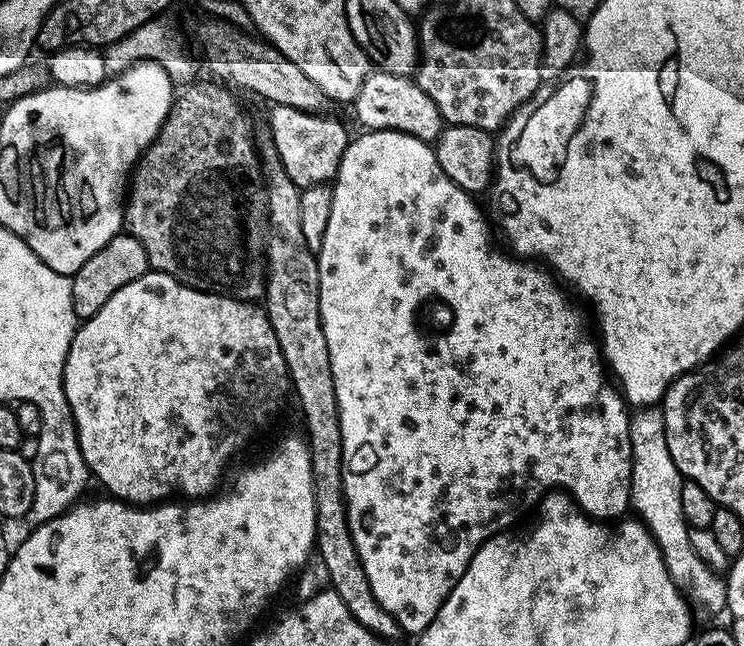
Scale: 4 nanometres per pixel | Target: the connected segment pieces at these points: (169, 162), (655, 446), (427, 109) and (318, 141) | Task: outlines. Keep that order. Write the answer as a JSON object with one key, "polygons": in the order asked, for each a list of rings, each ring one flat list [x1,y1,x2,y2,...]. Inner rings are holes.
{"polygons":[[[208,82,208,83,212,83,212,84,196,84,196,83,193,83,193,84,192,84,192,85,191,85,191,86,188,86,188,87,192,87,192,86,193,86,193,88,188,88,188,89,186,89,186,90,185,90,185,92,184,92,184,93,182,93,182,94,181,94,181,96,180,96,180,93,179,93,179,95,177,95,177,96,176,96,176,97,175,97,175,99,173,99,173,101,172,101,172,109,171,109,171,110,170,110,170,114,169,114,169,115,168,115,168,117,167,117,167,118,166,118,166,122,165,122,165,123,164,123,164,124,163,124,163,126,161,126,161,128,160,128,160,133,159,133,159,134,158,134,158,135,156,135,156,136,155,136,155,138,153,138,153,139,152,139,152,145,151,145,151,146,149,146,149,147,148,147,148,148,147,148,147,150,146,150,146,151,144,151,144,155,143,155,143,156,141,156,141,157,140,157,140,159,139,159,139,160,137,160,137,161,136,161,136,167,135,167,135,169,134,169,134,171,133,171,133,172,132,172,132,173,131,173,131,176,130,176,130,187,129,187,129,188,128,188,128,189,127,189,127,192,126,192,126,203,125,203,125,206,124,206,124,222,123,222,123,227,124,227,124,228,125,228,125,229,126,229,126,232,127,232,127,235,130,235,130,236,133,236,133,237,134,237,134,238,138,238,138,242,142,242,142,250,146,250,146,258,147,258,147,259,148,259,148,267,149,267,149,269,151,269,151,271,154,271,154,272,165,272,165,273,166,273,166,274,170,274,170,275,171,275,171,276,173,276,173,278,174,278,174,279,176,279,176,280,180,280,180,281,181,281,181,282,182,282,182,283,184,283,184,284,189,284,189,285,190,285,190,286,191,286,191,288,203,288,203,289,205,289,205,290,207,290,207,291,210,291,210,292,218,292,218,293,220,293,220,295,222,295,222,296,234,296,234,297,236,297,236,299,237,299,237,300,247,300,247,301,249,301,249,302,260,302,260,301,263,301,263,300,264,300,264,299,265,299,265,296,266,296,266,257,265,257,265,255,264,255,264,246,265,246,265,243,266,243,266,229,267,229,267,226,268,226,268,193,267,193,267,191,266,191,266,189,265,189,265,186,264,186,264,169,263,169,263,167,262,167,262,161,261,161,261,158,260,158,260,154,259,154,259,151,258,151,258,144,257,144,257,141,256,141,256,140,255,140,255,139,254,139,254,140,253,140,253,141,252,141,252,124,251,124,251,122,250,122,250,121,248,121,248,116,247,116,247,114,246,114,246,113,244,113,244,108,243,108,243,106,242,106,242,105,240,105,240,104,239,104,239,102,238,102,238,101,236,101,236,96,237,96,237,93,236,93,236,92,235,92,235,91,233,91,233,89,231,89,231,88,229,88,229,87,227,87,227,86,225,86,225,85,223,85,223,84,221,84,221,83,219,83,219,82]],[[659,407,636,408,630,416,630,450,632,451,632,502,631,511,635,513,641,524,648,527,648,533,656,539,658,550,664,559,666,570,670,578,676,583,676,587,684,593,685,597,697,609,704,612,725,611,728,603,728,590,721,573,712,571,694,554,694,546,690,546,690,531,688,523,682,514,682,486,685,477,680,475,678,466,674,466,674,458,670,458,670,446,666,446,666,426,664,425,664,413]],[[369,71,366,82,362,82,362,90,356,95,355,108,359,127,370,132,401,132,419,140,435,142,446,127,438,106,430,102,430,94,426,94,412,76]],[[277,104,271,105,267,110,268,124,272,127,270,139,280,155,286,174,290,174,290,182,294,182,297,188,303,190,335,181,342,154,348,149,350,133,332,117,332,114,303,112,294,110,294,106]]]}

